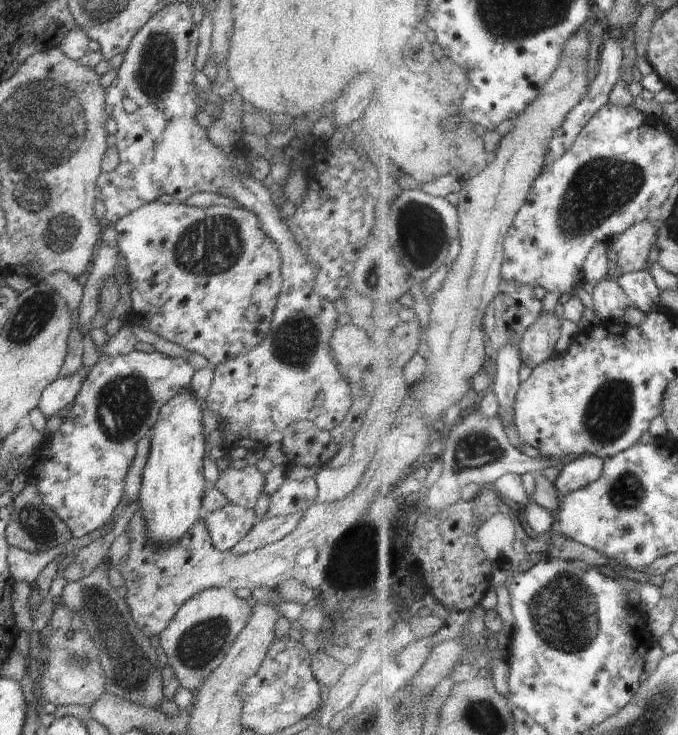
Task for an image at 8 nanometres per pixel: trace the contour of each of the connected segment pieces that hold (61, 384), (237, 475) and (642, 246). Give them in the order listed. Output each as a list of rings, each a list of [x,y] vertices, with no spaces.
[[[83,366],[78,372],[67,377],[58,377],[50,386],[47,386],[41,394],[39,408],[47,420],[56,417],[56,413],[64,410],[66,406],[76,398],[85,380],[86,371]]]
[[[246,465],[241,469],[228,467],[219,471],[219,478],[214,483],[228,502],[254,510],[262,490],[265,488],[265,475],[256,465]]]
[[[646,219],[618,236],[614,248],[619,256],[620,271],[635,273],[648,266],[652,245],[659,242],[659,227],[656,221]]]

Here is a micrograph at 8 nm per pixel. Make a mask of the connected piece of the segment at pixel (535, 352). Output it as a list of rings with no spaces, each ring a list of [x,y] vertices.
[[[544,312],[521,342],[523,362],[533,370],[555,356],[556,344],[562,334],[562,320],[555,313]]]

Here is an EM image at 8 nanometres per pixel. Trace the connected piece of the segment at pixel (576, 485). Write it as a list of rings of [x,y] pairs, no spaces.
[[[586,455],[566,464],[554,482],[558,494],[564,497],[600,480],[605,471],[605,461],[600,457]]]

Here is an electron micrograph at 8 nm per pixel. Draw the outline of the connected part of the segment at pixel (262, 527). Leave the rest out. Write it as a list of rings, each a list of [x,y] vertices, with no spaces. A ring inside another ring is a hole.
[[[298,509],[289,515],[260,519],[260,521],[248,531],[248,534],[246,534],[244,538],[241,538],[240,542],[235,544],[230,551],[238,556],[281,540],[281,538],[290,534],[290,532],[298,526],[304,513],[305,510]]]

